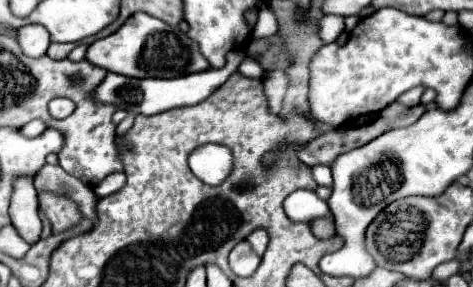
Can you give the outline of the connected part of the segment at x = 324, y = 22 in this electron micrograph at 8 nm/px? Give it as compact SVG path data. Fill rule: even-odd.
M323 16L319 20L319 32L317 36L323 40L323 42L335 42L337 36L345 30L345 22L341 16Z

